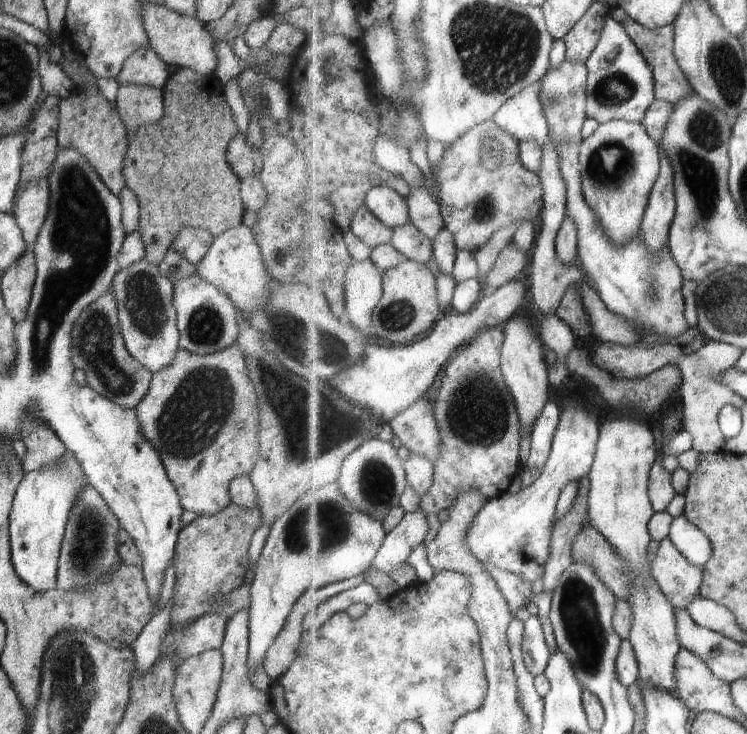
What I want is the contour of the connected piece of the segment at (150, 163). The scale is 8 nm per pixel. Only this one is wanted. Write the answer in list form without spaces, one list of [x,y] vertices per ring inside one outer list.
[[[177,68],[162,90],[164,115],[158,125],[145,125],[130,141],[123,161],[126,185],[136,194],[140,213],[135,231],[145,247],[145,260],[159,267],[176,234],[187,227],[206,230],[218,237],[228,228],[242,224],[245,207],[241,198],[241,180],[228,165],[226,152],[238,130],[227,104],[224,86],[214,75],[201,76],[194,70]]]

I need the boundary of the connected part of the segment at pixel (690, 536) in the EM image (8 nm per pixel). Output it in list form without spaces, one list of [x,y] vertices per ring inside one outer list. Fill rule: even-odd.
[[[685,515],[673,521],[670,538],[692,565],[705,569],[712,562],[713,541]]]

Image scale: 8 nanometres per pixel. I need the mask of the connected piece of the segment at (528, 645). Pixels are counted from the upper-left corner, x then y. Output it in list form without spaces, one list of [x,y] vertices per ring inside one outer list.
[[[532,615],[525,622],[524,659],[534,677],[545,675],[553,656],[540,620],[538,615]]]

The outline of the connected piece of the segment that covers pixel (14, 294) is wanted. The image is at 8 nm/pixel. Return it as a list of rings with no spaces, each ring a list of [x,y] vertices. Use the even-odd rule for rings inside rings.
[[[30,249],[1,276],[3,302],[16,323],[22,323],[27,318],[36,276],[36,262]]]

